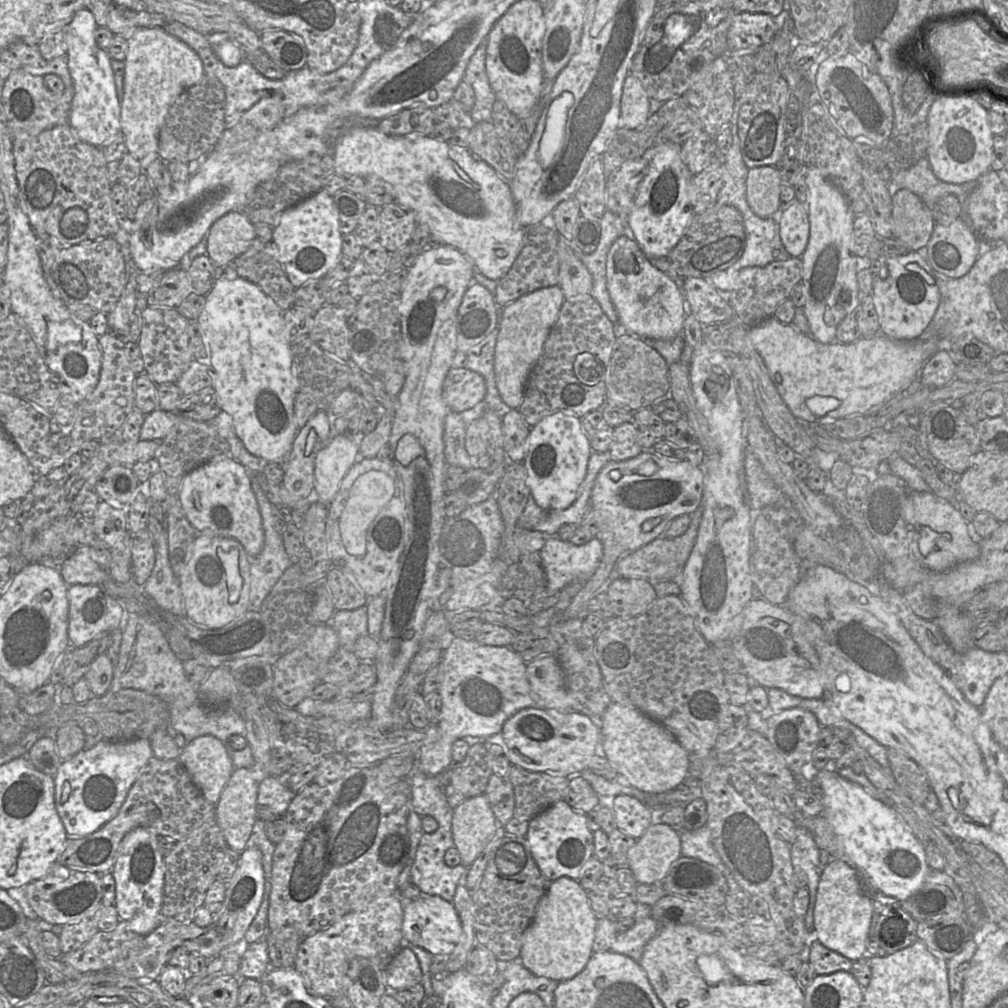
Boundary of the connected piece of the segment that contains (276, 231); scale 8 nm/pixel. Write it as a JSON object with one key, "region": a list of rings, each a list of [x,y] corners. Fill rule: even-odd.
{"region":[[[323,189],[285,210],[273,226],[271,242],[291,284],[298,288],[322,278],[342,258],[342,237],[332,197]]]}

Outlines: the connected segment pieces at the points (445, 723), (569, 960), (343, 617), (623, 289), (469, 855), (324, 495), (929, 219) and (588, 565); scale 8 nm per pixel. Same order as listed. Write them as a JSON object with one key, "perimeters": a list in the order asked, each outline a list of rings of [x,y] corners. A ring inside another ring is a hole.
{"perimeters":[[[[452,636],[447,641],[438,667],[438,693],[442,699],[442,709],[438,722],[439,737],[432,746],[423,747],[419,770],[426,775],[436,776],[448,769],[452,760],[452,745],[459,739],[486,741],[500,734],[505,721],[523,708],[536,706],[527,678],[527,663],[519,653],[506,646],[491,646],[479,643],[475,639]]],[[[560,877],[551,881],[522,936],[522,964],[534,975],[557,982],[574,978],[584,969],[593,953],[596,924],[586,891],[578,880]]],[[[367,607],[336,610],[328,624],[337,632],[340,646],[353,652],[357,639],[369,634]]],[[[631,234],[618,237],[611,245],[606,260],[606,278],[618,324],[624,332],[661,340],[682,335],[688,314],[683,290],[652,265]]],[[[485,794],[468,798],[454,808],[452,836],[465,867],[475,861],[496,829],[497,819]]],[[[350,434],[331,438],[328,445],[315,458],[314,488],[319,502],[328,506],[340,489],[341,481],[349,469],[358,461],[359,444]]],[[[904,188],[892,195],[892,235],[908,251],[926,247],[935,224],[930,208],[919,196]]],[[[549,536],[539,552],[546,573],[545,588],[560,592],[572,582],[588,582],[599,567],[603,552],[599,538],[575,545],[557,536]]]]}

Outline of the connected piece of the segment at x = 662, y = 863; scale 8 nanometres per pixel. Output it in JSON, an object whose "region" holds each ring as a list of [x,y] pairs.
{"region":[[[651,824],[629,848],[627,867],[637,883],[662,883],[672,863],[680,856],[679,833],[667,824]]]}

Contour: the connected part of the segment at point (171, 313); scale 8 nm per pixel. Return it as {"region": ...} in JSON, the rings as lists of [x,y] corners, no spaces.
{"region":[[[148,305],[141,316],[141,334],[137,344],[144,362],[144,373],[157,385],[176,383],[193,361],[191,322],[176,308],[158,305]]]}

